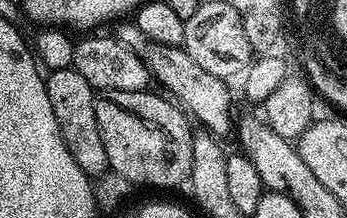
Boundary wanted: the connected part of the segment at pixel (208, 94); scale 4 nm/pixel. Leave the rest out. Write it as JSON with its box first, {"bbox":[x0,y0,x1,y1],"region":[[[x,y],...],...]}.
{"bbox":[114,21,234,138],"region":[[[119,21],[114,35],[139,60],[148,67],[149,75],[156,81],[177,103],[195,120],[204,124],[209,133],[218,138],[224,138],[231,126],[234,126],[234,116],[230,114],[229,86],[223,79],[209,74],[203,67],[190,57],[182,46],[170,47],[148,39],[142,30],[139,30],[133,21]]]}

